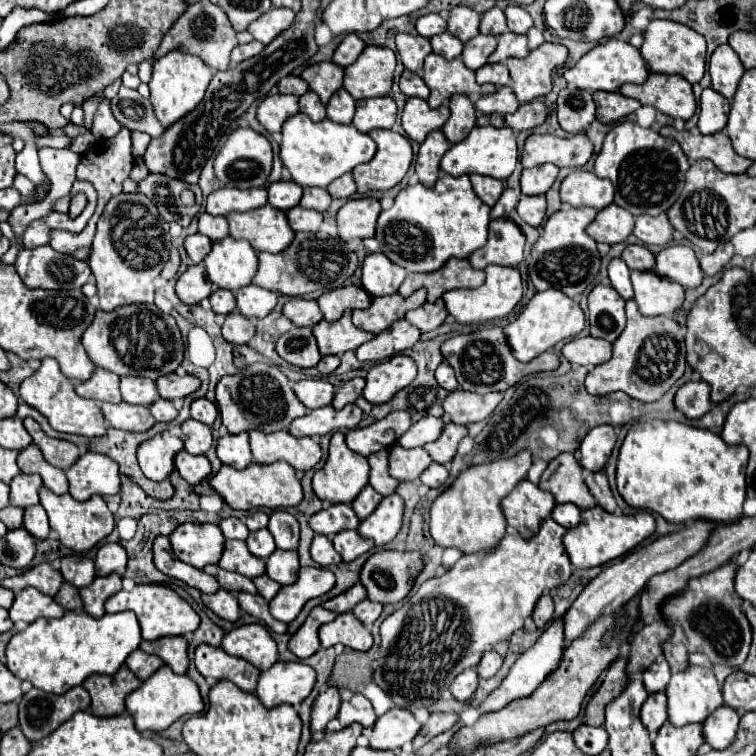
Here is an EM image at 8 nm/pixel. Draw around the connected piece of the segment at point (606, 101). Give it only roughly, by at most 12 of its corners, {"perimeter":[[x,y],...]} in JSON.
{"perimeter":[[593,92],[597,120],[613,124],[641,106],[621,92]]}

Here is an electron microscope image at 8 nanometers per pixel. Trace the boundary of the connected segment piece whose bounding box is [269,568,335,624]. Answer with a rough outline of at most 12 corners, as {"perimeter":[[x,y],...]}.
{"perimeter":[[299,568],[293,584],[269,602],[273,618],[289,624],[309,598],[329,592],[327,568]]}

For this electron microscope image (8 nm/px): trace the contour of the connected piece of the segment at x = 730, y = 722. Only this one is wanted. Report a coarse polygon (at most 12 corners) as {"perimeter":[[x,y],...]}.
{"perimeter":[[721,706],[703,722],[713,750],[733,744],[739,714]]}

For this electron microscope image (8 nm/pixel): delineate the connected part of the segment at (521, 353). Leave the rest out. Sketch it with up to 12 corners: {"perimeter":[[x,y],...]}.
{"perimeter":[[559,290],[537,292],[505,326],[513,356],[529,362],[577,336],[583,310]]}

